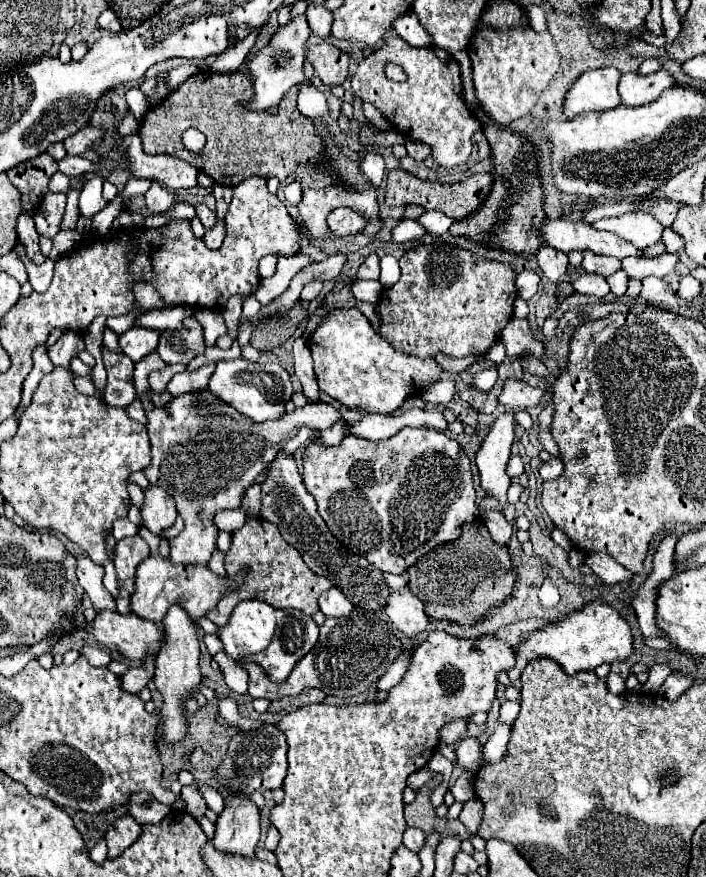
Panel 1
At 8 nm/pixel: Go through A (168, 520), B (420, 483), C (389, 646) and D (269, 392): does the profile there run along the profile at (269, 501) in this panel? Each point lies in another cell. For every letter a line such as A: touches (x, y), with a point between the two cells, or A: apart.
A: apart
B: touches (332, 532)
C: touches (364, 610)
D: apart

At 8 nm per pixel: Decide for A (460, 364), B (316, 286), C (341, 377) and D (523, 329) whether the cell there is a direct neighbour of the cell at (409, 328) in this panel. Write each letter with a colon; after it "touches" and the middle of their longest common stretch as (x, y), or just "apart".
A: touches (457, 357)
B: apart
C: touches (403, 352)
D: touches (504, 327)

